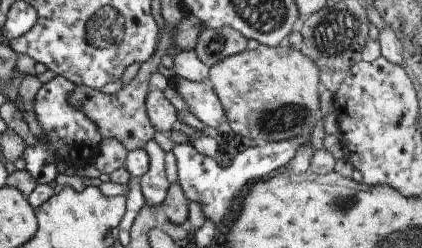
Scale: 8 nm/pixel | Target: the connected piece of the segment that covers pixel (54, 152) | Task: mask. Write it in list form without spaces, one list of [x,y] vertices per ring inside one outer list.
[[[56,75],[47,83],[41,83],[33,98],[33,114],[39,124],[42,137],[36,139],[33,146],[25,147],[21,158],[25,162],[24,169],[32,176],[36,184],[49,184],[54,180],[57,170],[55,164],[62,161],[67,166],[82,166],[89,164],[97,152],[97,145],[100,143],[100,134],[97,125],[77,109],[68,103],[69,93],[74,89],[74,84],[66,78]]]

